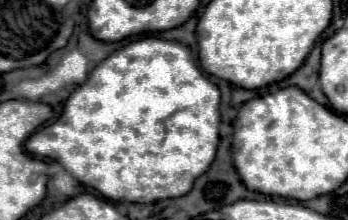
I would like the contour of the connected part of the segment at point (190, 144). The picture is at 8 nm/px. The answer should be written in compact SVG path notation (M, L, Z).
M141 38L141 40L133 40L127 46L123 46L121 50L115 50L111 56L107 56L103 62L99 62L93 72L89 74L89 78L75 88L75 92L67 98L61 116L53 122L47 124L43 128L39 128L25 144L29 154L35 156L43 156L43 158L51 158L57 160L73 178L77 178L81 184L95 188L97 192L101 192L105 198L109 200L127 200L127 202L157 202L157 200L165 200L165 198L177 198L183 196L191 190L195 178L199 178L213 162L215 152L217 152L217 144L219 144L219 88L217 84L213 84L193 62L189 48L181 42L171 42L171 40L163 40L163 38Z

